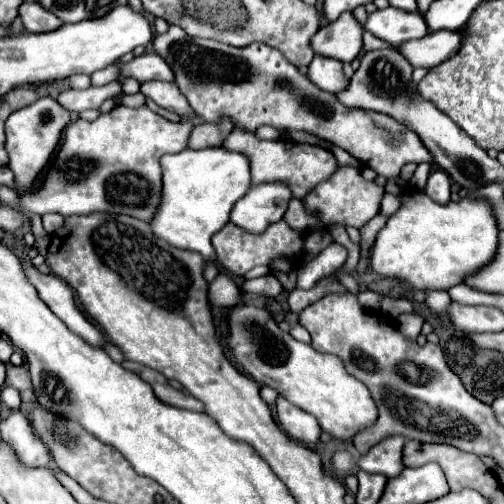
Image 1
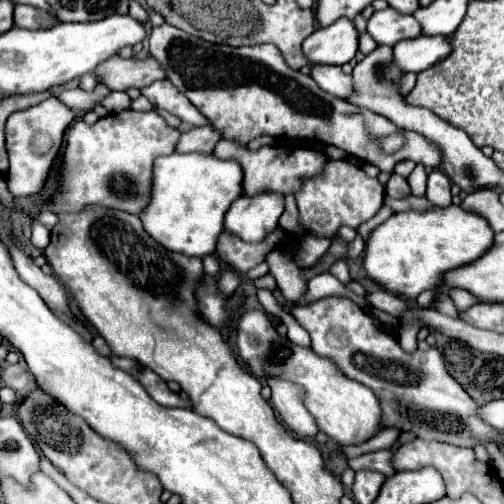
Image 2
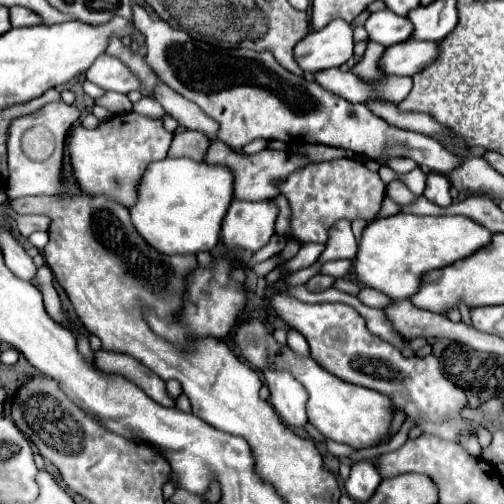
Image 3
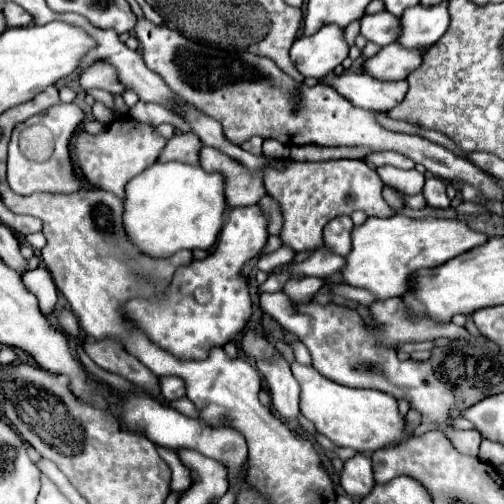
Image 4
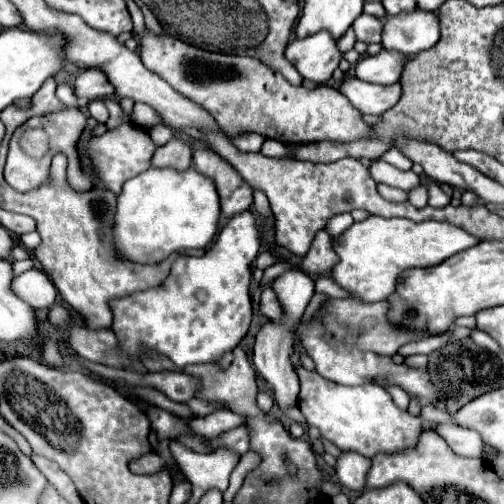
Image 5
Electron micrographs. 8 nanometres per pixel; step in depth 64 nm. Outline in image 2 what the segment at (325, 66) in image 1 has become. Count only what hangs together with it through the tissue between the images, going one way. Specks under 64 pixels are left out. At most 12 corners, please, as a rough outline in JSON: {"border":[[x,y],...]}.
{"border":[[316,66],[312,78],[332,96],[354,94],[340,66]]}

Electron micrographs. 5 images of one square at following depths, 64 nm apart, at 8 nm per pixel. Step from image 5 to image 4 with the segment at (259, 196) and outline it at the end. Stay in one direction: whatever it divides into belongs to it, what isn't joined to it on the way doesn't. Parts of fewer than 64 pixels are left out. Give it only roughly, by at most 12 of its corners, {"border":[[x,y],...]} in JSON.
{"border":[[262,196],[258,206],[268,219],[268,232],[278,236],[282,214],[270,196]]}

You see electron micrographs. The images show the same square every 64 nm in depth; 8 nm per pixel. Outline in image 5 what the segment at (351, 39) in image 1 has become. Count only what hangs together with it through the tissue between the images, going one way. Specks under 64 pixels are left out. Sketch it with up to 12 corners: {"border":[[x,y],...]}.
{"border":[[328,32],[290,42],[284,56],[304,80],[328,82],[342,58]]}

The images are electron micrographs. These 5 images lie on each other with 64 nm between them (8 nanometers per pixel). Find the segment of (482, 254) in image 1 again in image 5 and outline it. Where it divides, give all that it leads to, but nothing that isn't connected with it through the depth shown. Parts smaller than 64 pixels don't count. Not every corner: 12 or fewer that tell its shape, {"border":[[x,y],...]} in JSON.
{"border":[[370,216],[332,240],[328,276],[380,302],[408,268],[478,240],[448,222]]}

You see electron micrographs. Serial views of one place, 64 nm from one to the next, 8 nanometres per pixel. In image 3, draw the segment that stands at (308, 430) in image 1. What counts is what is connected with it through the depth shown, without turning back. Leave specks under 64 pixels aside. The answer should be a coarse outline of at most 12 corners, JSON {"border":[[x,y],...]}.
{"border":[[264,368],[270,404],[288,426],[302,428],[306,392],[288,370]]}

